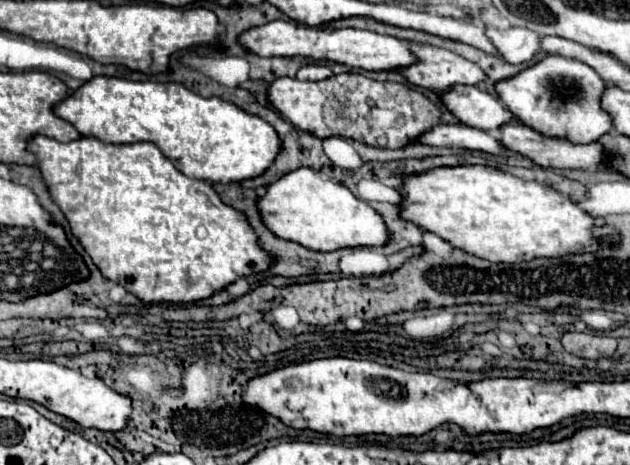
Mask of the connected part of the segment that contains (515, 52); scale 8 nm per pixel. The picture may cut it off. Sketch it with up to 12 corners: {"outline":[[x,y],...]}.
{"outline":[[487,29],[501,57],[527,63],[541,49],[541,35],[531,29]]}

